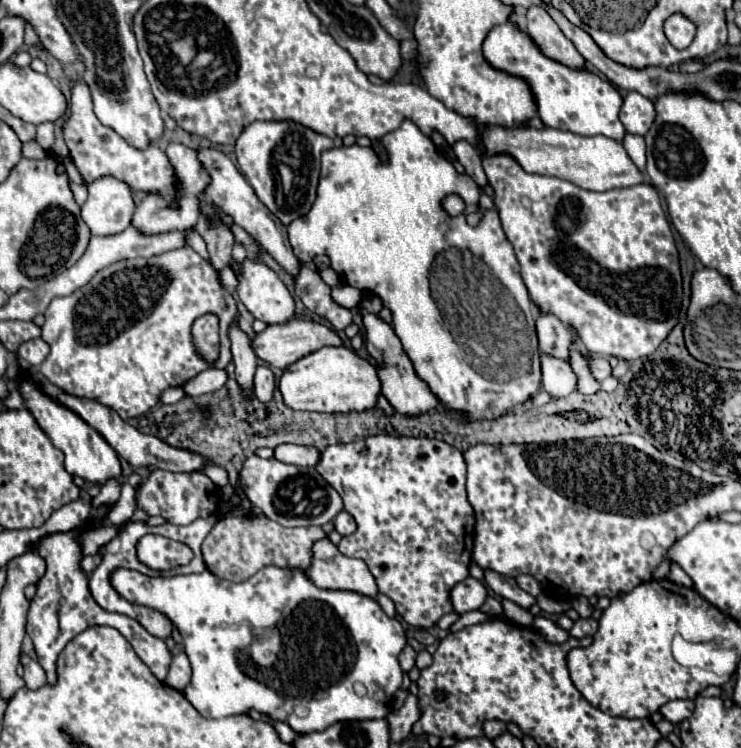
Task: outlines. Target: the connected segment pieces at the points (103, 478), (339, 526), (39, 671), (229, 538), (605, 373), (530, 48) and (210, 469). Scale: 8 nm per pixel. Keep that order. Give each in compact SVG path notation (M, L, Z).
M21 380L19 382L19 390L23 394L25 406L29 408L29 412L35 416L37 424L45 430L45 434L51 438L53 446L57 446L63 454L65 454L65 470L71 476L81 476L87 482L93 484L107 484L107 480L115 478L121 482L123 470L121 470L121 462L117 452L105 442L105 438L101 434L97 434L89 424L85 424L77 414L73 414L71 410L63 408L61 404L57 404L53 398L49 398L47 394L43 394L37 384L33 380Z
M339 512L337 514L337 518L333 520L335 522L335 530L341 534L341 536L349 536L349 534L353 534L355 532L355 520L353 520L353 516L349 514L349 512Z
M21 654L21 664L25 668L25 674L23 674L23 680L25 680L25 686L29 690L37 690L41 686L47 684L47 678L45 678L45 670L41 668L41 664L37 660L31 660L29 656Z
M227 516L221 518L209 536L203 542L203 558L207 568L229 582L243 582L251 578L257 570L275 564L283 568L309 568L311 558L311 546L317 538L323 538L325 532L319 526L307 526L307 528L285 528L265 516Z
M600 356L595 357L591 360L591 366L593 366L593 376L595 376L595 379L599 380L599 382L611 376L612 368L608 359Z
M509 18L501 26L495 26L485 36L483 56L491 68L527 82L537 104L537 114L545 126L577 132L581 136L603 134L607 138L623 142L625 128L619 120L619 108L623 104L623 98L617 88L585 68L571 68L547 58L513 18Z
M210 464L206 465L200 472L207 475L220 488L228 484L228 474L222 467Z

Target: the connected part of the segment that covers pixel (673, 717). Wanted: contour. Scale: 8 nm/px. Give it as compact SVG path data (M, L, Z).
M674 700L662 706L660 713L665 719L677 724L685 720L687 716L691 716L694 707L695 704L692 700Z

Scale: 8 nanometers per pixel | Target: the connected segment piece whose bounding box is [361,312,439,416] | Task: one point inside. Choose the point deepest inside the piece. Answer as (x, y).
(409, 395)

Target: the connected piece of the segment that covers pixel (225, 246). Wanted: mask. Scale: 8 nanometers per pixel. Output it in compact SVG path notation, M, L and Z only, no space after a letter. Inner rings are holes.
M199 218L197 230L207 244L209 262L213 264L217 278L219 278L219 272L225 266L229 266L229 262L231 262L231 250L233 250L233 244L235 244L233 234L229 234L229 230L221 230L221 226L209 226L207 218Z

